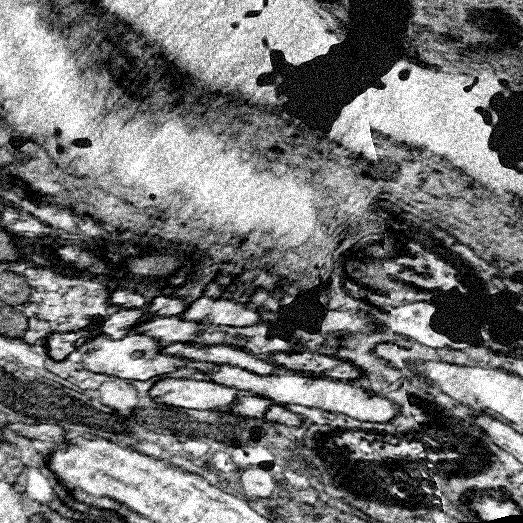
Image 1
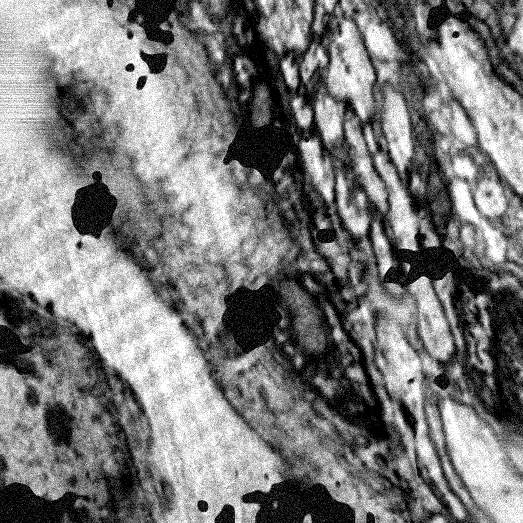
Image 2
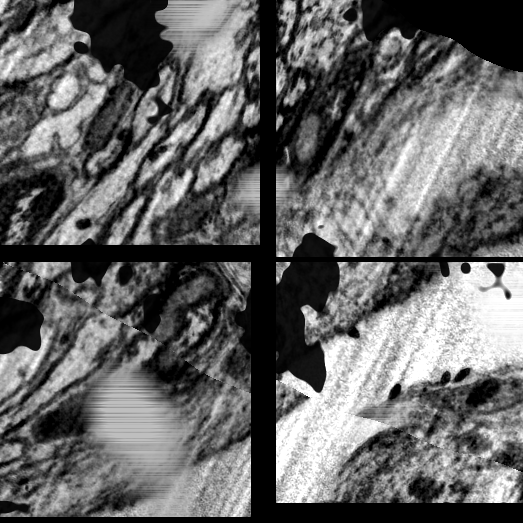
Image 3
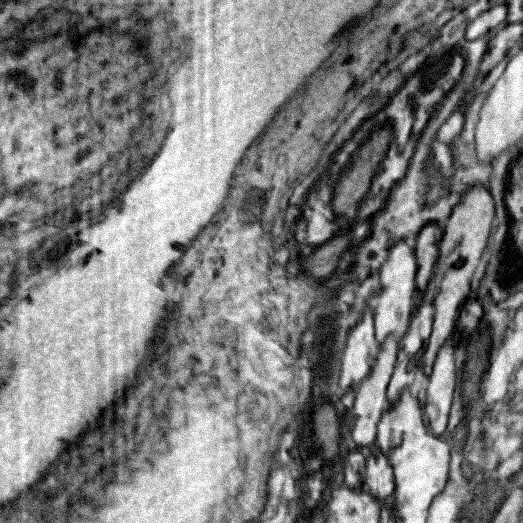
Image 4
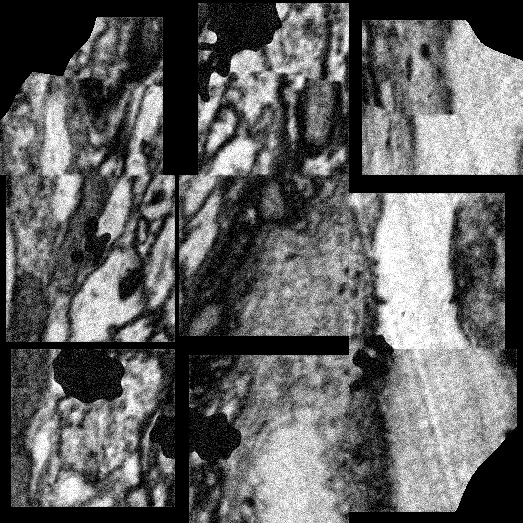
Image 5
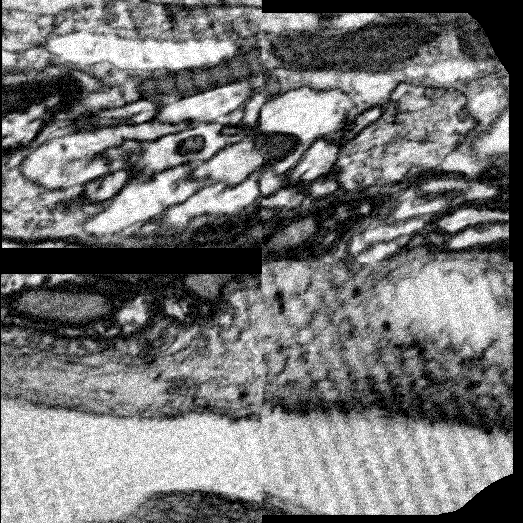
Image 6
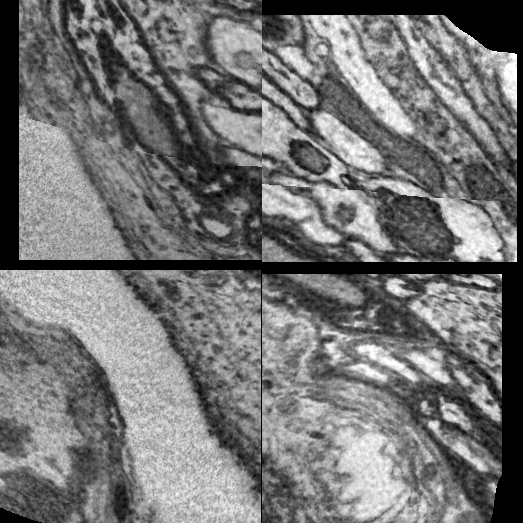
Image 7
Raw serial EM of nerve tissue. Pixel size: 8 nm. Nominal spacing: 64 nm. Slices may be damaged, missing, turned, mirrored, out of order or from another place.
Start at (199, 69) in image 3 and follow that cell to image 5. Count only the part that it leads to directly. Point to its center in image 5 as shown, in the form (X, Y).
(99, 308)

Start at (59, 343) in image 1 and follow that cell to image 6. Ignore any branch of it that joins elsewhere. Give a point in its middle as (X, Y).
(371, 114)

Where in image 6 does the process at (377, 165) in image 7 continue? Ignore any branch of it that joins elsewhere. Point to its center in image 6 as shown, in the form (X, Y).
(206, 105)

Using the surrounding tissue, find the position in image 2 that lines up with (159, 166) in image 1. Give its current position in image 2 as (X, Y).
(162, 118)

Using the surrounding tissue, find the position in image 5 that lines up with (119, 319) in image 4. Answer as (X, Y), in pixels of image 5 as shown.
(421, 368)

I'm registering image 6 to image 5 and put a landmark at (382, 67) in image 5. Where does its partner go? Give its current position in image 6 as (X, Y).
(22, 334)

